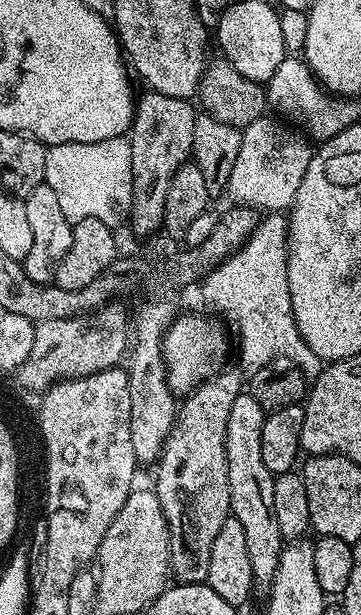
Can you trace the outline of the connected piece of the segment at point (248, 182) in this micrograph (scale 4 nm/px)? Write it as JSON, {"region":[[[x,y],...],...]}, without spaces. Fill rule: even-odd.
{"region":[[[270,119],[257,120],[247,128],[241,129],[240,154],[236,154],[236,166],[232,166],[232,178],[228,178],[225,191],[227,197],[231,196],[234,199],[231,201],[235,205],[253,208],[259,214],[285,213],[293,208],[296,190],[300,190],[300,182],[304,182],[304,170],[308,170],[308,162],[312,155],[311,141],[301,131],[287,126],[281,119]]]}

